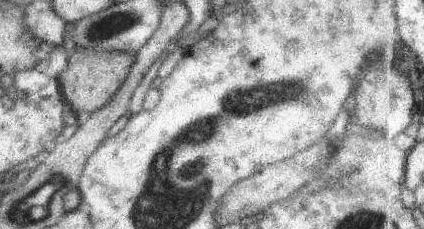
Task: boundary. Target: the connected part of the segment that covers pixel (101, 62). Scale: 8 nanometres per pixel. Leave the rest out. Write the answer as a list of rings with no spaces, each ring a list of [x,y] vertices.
[[[74,50],[69,55],[67,66],[59,74],[57,82],[64,103],[69,104],[75,114],[86,112],[89,115],[111,100],[117,88],[123,84],[134,57],[134,53],[115,50]]]

